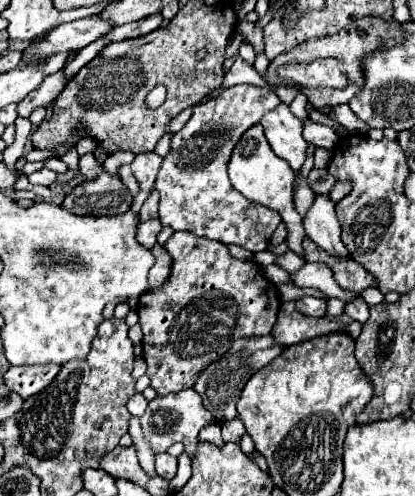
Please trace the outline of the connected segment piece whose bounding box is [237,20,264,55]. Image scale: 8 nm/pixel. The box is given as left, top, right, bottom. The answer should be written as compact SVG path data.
M242 20L237 28L244 40L253 46L256 55L264 51L262 29L257 28L254 23L246 20Z

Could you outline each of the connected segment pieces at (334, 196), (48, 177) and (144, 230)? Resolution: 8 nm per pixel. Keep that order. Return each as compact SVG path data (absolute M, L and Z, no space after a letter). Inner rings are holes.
M336 181L336 185L332 187L332 191L330 191L330 199L334 201L334 203L338 203L340 199L344 199L348 193L350 193L350 183L348 181Z
M44 167L44 169L28 175L28 179L30 179L32 185L46 185L46 187L48 187L52 181L56 181L56 173L52 173L50 169Z
M150 219L138 225L138 243L152 249L156 245L156 237L162 231L162 223L160 219Z

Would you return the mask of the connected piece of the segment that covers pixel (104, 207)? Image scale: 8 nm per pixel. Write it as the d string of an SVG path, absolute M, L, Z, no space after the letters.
M102 173L96 181L86 181L64 197L62 207L76 215L118 215L132 205L132 195L118 175Z

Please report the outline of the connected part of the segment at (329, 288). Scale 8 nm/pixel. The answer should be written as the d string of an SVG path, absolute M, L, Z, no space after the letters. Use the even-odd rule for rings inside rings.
M306 263L302 267L302 271L292 273L292 279L298 287L314 287L314 289L320 289L322 293L326 293L328 297L336 297L342 301L346 301L346 299L350 301L356 297L354 293L348 293L338 287L338 283L334 281L332 269L324 263Z

